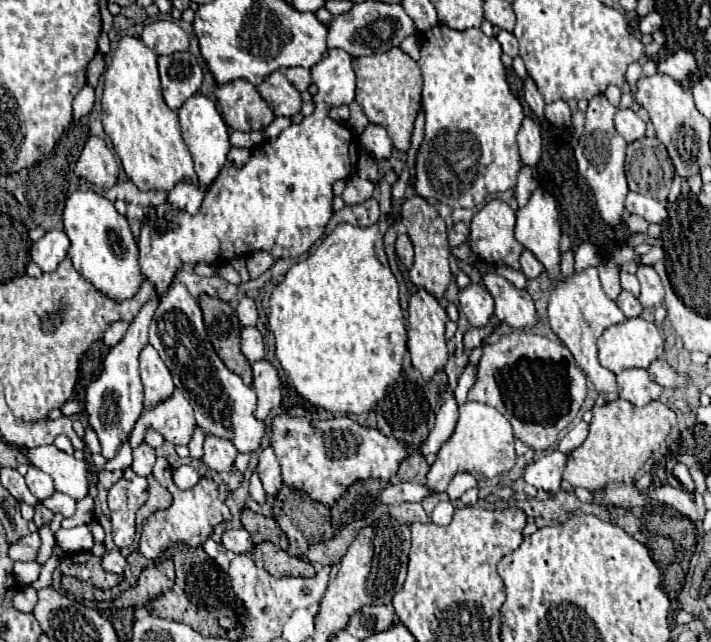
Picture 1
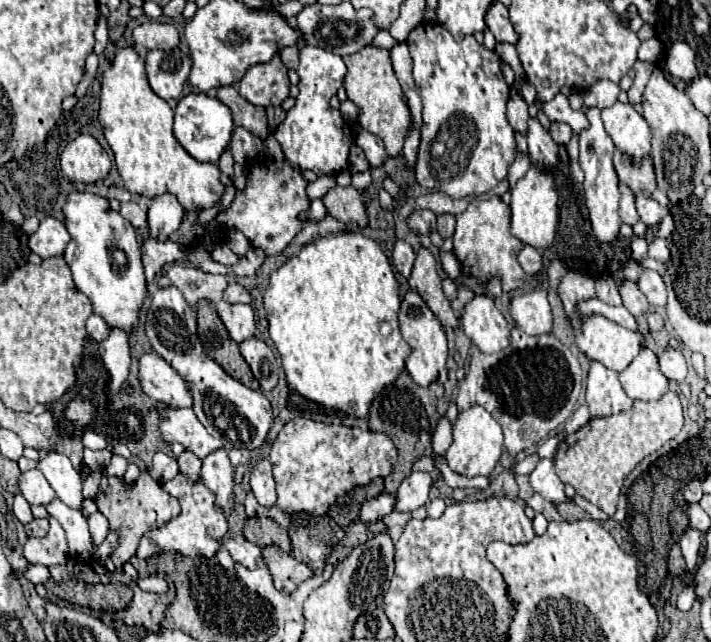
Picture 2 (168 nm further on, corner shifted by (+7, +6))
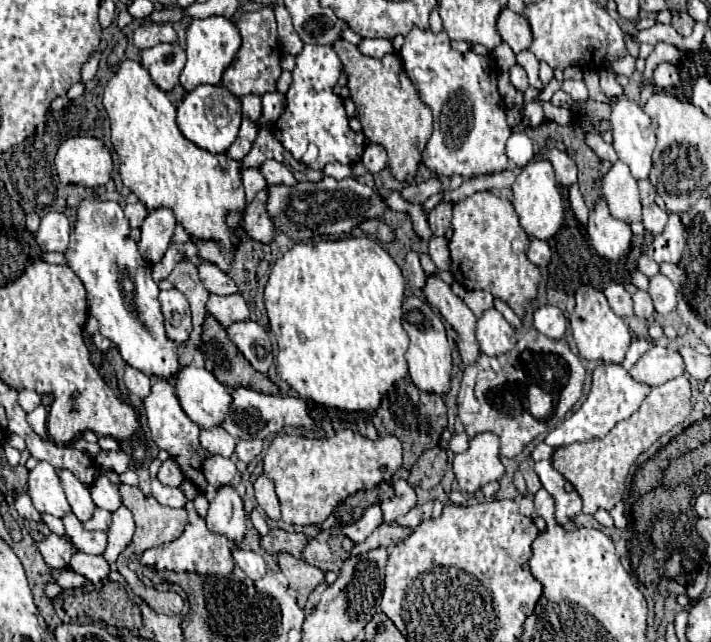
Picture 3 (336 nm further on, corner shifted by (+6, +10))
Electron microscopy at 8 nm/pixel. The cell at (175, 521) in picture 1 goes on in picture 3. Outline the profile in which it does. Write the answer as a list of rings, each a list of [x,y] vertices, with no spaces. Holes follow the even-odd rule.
[[[186,500],[186,508],[188,508],[188,524],[186,530],[182,532],[180,538],[172,540],[170,544],[162,544],[158,548],[150,548],[146,552],[142,552],[140,562],[146,566],[152,566],[156,570],[174,570],[174,572],[202,572],[202,574],[218,574],[218,576],[230,576],[232,568],[234,568],[234,560],[230,554],[230,542],[226,540],[226,536],[218,536],[216,532],[210,532],[206,528],[206,522],[202,516],[198,516],[198,512],[194,510],[194,502]]]

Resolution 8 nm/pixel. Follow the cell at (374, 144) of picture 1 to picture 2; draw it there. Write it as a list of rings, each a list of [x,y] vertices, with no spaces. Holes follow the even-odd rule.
[[[361,130],[361,132],[355,136],[355,142],[363,148],[363,152],[365,152],[367,162],[369,162],[371,168],[377,168],[377,166],[381,166],[381,164],[385,162],[387,152],[385,152],[385,148],[383,148],[381,138],[377,138],[377,136],[373,136],[373,134]]]

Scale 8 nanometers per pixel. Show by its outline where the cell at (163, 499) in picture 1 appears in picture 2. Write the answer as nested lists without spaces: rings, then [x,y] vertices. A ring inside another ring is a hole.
[[[143,472],[143,474],[139,476],[139,480],[137,480],[129,490],[127,490],[127,486],[125,486],[125,482],[123,482],[121,478],[105,478],[105,480],[101,482],[101,486],[99,486],[99,492],[97,492],[95,500],[97,500],[99,512],[103,512],[103,514],[107,516],[107,520],[109,520],[109,524],[111,524],[113,528],[117,528],[119,534],[121,534],[121,542],[119,542],[115,554],[111,556],[111,560],[115,562],[117,568],[123,568],[123,564],[137,552],[139,540],[141,540],[149,530],[155,530],[155,528],[167,524],[169,520],[173,520],[173,518],[181,512],[179,502],[177,502],[173,496],[169,496],[169,494],[161,488],[161,484],[151,478],[149,472]],[[107,488],[113,488],[113,494],[111,494],[111,506],[113,506],[113,508],[107,508]]]

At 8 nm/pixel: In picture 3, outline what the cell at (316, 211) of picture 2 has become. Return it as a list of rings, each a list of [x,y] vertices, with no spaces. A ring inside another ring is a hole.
[[[326,176],[322,182],[298,182],[296,186],[268,186],[268,214],[274,218],[274,224],[280,232],[288,234],[294,240],[310,240],[326,234],[350,232],[362,220],[378,218],[386,210],[384,198],[380,198],[366,184],[356,182],[354,178],[334,180]]]

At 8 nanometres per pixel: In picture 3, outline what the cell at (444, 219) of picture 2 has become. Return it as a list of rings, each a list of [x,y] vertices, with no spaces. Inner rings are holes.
[[[440,202],[428,214],[428,224],[430,224],[430,230],[434,232],[434,236],[444,236],[446,230],[450,228],[450,220],[452,220],[452,204],[448,204],[448,202]]]

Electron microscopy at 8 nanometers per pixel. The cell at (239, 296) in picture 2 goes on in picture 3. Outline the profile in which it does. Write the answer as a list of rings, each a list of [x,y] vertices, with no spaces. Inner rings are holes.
[[[204,262],[204,264],[198,266],[198,272],[200,272],[202,284],[204,284],[212,294],[218,294],[218,296],[238,294],[238,284],[236,284],[226,272],[222,272],[218,266],[214,266],[214,264],[210,264],[210,262]]]

